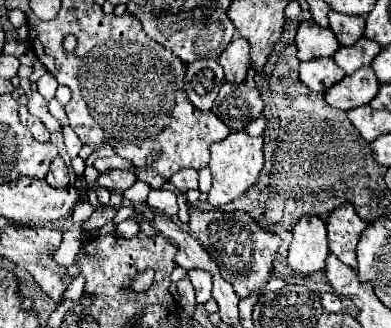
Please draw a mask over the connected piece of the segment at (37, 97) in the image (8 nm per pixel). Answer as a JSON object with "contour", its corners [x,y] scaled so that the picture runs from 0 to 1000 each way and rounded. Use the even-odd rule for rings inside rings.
{"contour":[[[56,238],[51,241],[51,262],[74,302],[69,317],[74,341],[97,357],[123,396],[156,399],[153,375],[125,345],[120,308],[97,280],[79,274],[79,247]]]}

